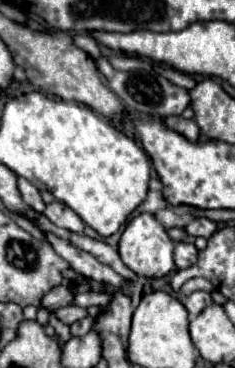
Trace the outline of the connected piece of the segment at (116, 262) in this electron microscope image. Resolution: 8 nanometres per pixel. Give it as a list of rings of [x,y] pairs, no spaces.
[[[41,215],[41,219],[39,219],[39,227],[41,229],[49,229],[49,231],[53,231],[53,233],[57,233],[59,237],[63,237],[63,239],[67,239],[67,241],[71,241],[73,245],[77,245],[79,249],[83,249],[83,251],[89,251],[91,255],[95,255],[97,257],[97,261],[101,261],[101,263],[105,263],[105,265],[109,265],[115,273],[119,273],[119,275],[123,275],[125,279],[139,279],[125,263],[123,263],[123,259],[121,259],[121,255],[119,255],[119,251],[115,249],[115,247],[111,247],[111,245],[107,245],[105,241],[95,241],[95,239],[89,239],[89,237],[85,237],[85,235],[77,235],[77,233],[71,233],[71,231],[65,231],[65,229],[59,229],[59,227],[55,227],[53,223],[49,223],[43,215]]]

